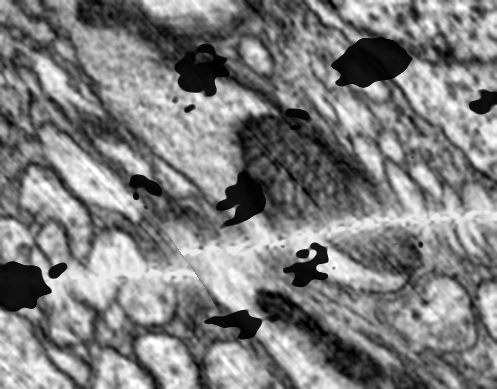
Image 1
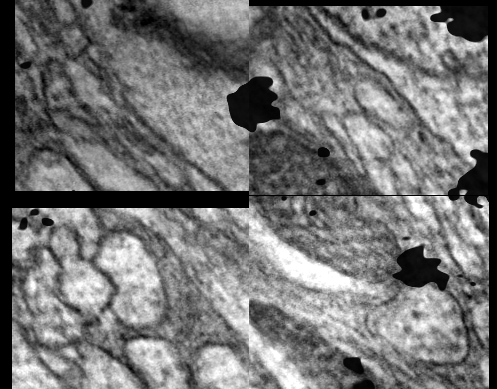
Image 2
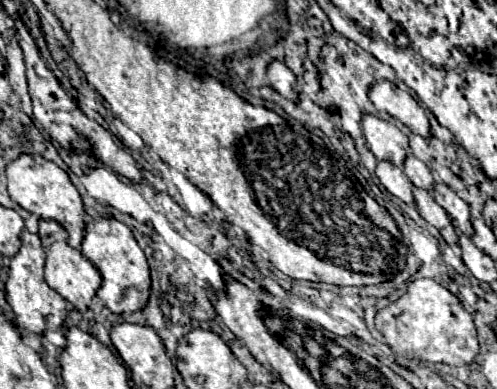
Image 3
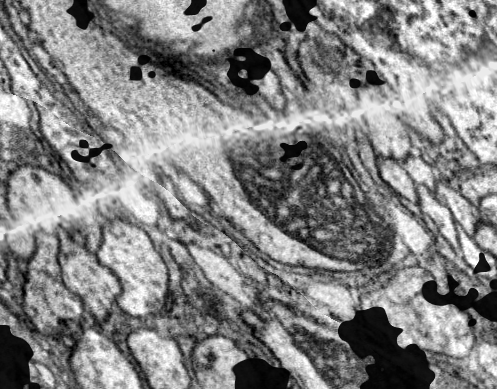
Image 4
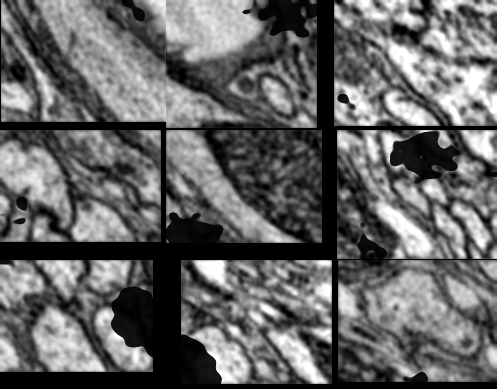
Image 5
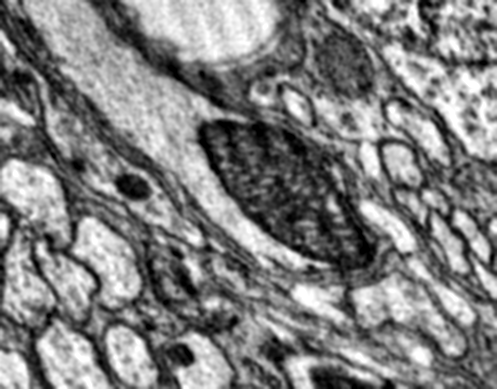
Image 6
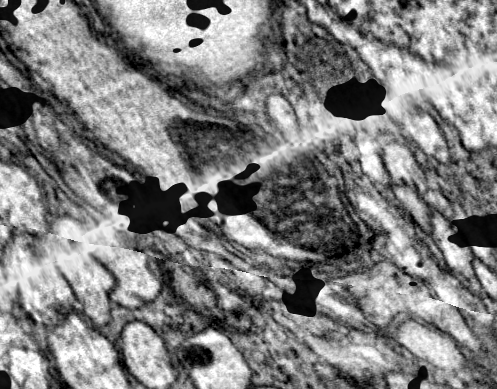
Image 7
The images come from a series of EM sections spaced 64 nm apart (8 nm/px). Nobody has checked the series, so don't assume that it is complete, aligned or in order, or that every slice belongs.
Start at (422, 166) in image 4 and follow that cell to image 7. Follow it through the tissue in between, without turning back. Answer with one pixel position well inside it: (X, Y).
(439, 203)

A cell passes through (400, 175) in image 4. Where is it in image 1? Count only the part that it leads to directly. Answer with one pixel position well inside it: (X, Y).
(366, 149)

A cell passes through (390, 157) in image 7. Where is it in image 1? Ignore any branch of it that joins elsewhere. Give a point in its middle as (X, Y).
(354, 116)

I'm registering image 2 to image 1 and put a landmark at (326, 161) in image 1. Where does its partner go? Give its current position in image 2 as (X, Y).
(336, 178)

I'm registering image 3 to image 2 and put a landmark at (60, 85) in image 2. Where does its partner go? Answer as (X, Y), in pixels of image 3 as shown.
(46, 89)

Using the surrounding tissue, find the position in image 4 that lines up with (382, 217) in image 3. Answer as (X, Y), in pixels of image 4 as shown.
(378, 207)

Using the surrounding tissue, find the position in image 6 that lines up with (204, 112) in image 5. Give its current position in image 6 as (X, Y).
(219, 115)

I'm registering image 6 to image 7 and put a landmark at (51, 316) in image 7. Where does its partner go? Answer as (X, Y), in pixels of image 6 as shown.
(32, 317)

